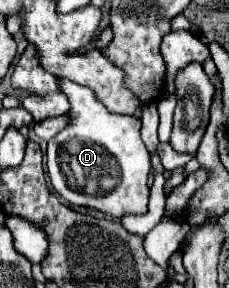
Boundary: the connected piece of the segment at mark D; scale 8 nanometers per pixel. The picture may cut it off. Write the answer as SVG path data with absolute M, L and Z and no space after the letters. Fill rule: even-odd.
M60 79L62 93L70 99L70 125L48 141L48 175L56 193L72 205L90 207L110 217L124 217L130 213L146 213L148 209L148 175L150 153L140 137L140 119L128 115L110 113L92 91L84 85L76 85L70 79Z

